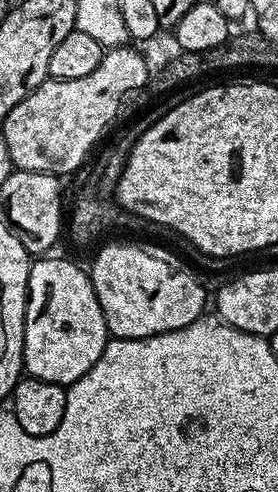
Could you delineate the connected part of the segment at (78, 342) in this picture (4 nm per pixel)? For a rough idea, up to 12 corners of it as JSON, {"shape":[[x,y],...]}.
{"shape":[[28,268],[24,371],[71,385],[109,334],[92,276]]}

